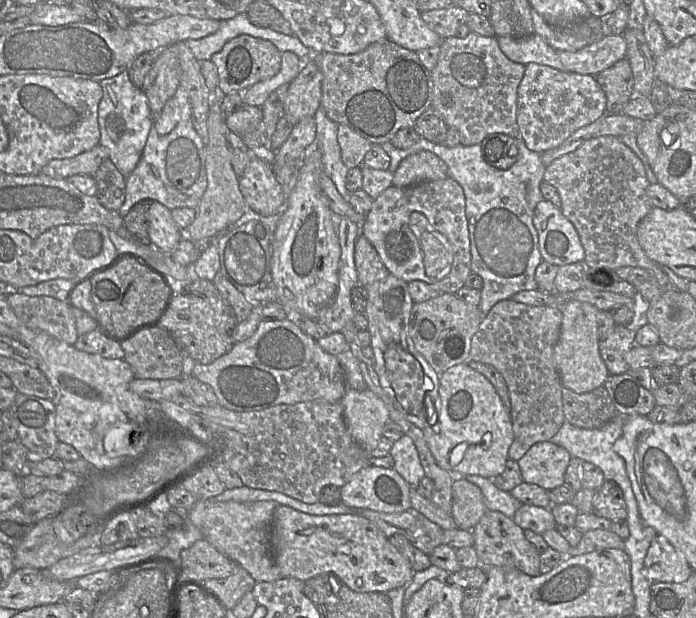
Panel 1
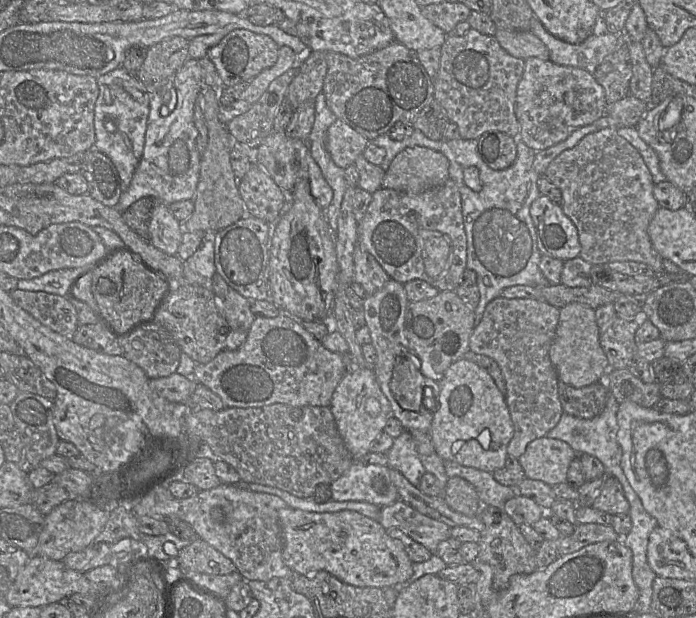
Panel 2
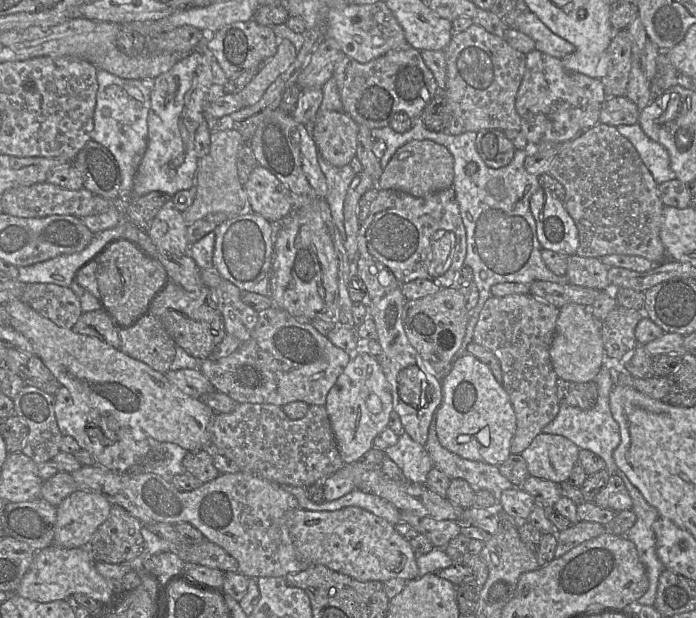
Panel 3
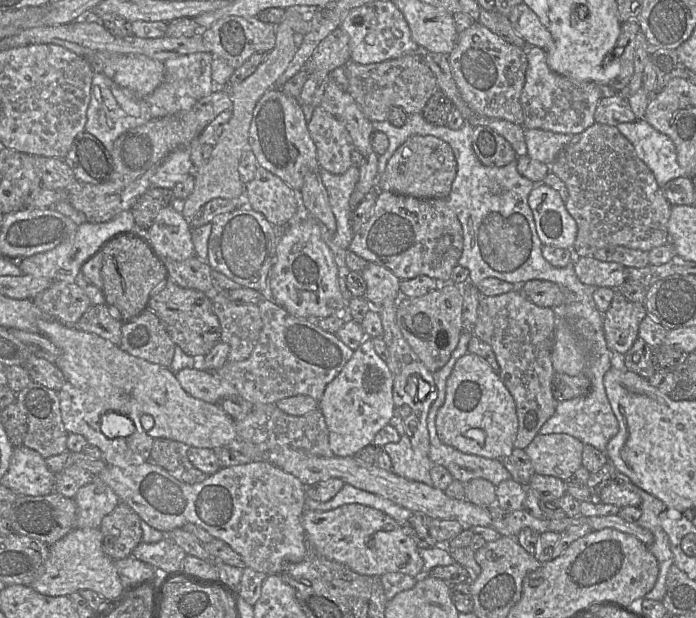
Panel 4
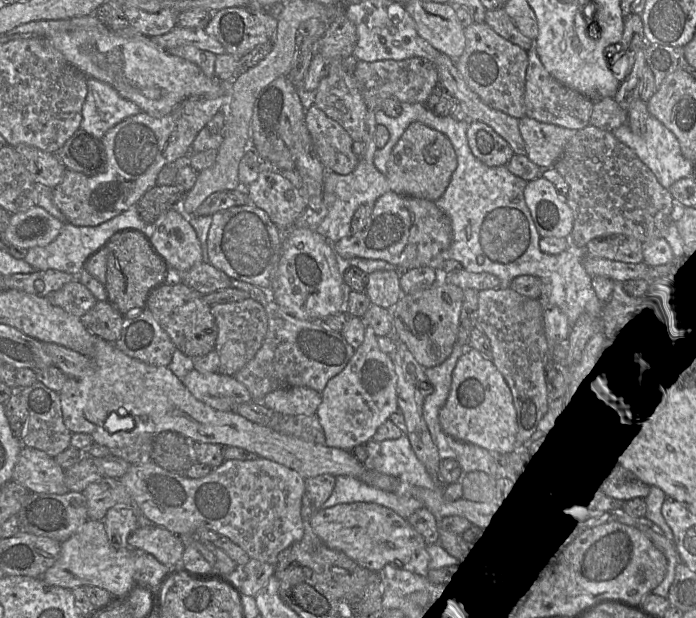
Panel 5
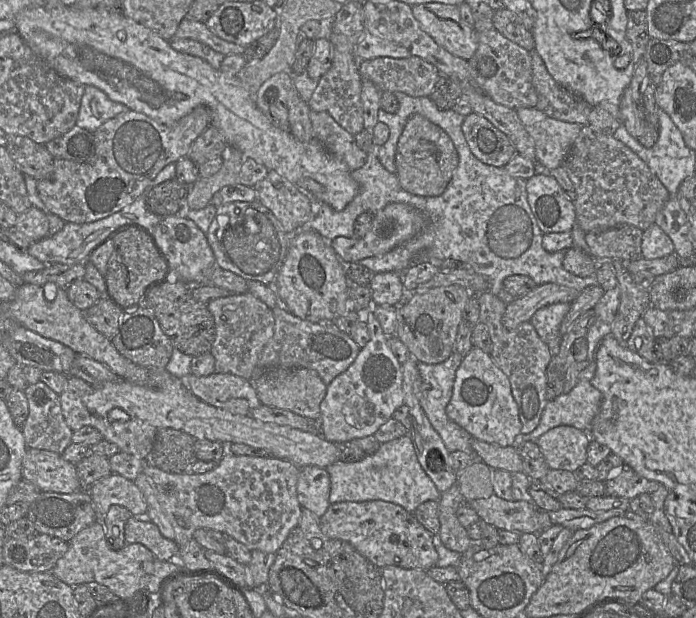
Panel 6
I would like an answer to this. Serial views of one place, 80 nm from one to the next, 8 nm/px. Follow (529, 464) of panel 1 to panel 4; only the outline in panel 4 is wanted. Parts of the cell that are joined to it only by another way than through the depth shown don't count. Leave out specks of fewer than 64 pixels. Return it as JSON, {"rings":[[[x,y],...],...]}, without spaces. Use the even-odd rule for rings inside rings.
{"rings":[[[539,433],[524,450],[536,474],[567,481],[582,466],[583,447],[579,439],[569,434]]]}

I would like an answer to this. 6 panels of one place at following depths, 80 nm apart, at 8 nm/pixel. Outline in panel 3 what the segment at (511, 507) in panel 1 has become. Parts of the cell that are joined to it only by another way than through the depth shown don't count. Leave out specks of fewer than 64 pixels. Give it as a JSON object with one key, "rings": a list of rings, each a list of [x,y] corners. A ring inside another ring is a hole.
{"rings":[[[436,412],[433,414],[425,449],[433,466],[450,480],[465,480],[474,492],[490,491],[499,503],[503,491],[514,487],[499,471],[498,465],[464,459],[441,446],[436,434]]]}

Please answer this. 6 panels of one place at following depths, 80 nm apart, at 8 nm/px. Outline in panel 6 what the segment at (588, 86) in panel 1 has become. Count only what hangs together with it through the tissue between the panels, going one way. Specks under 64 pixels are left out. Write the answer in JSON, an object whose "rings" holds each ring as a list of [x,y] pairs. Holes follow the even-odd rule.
{"rings":[[[533,50],[532,83],[538,100],[535,106],[547,116],[581,126],[588,124],[592,106],[578,95],[561,87],[549,74],[542,58]]]}

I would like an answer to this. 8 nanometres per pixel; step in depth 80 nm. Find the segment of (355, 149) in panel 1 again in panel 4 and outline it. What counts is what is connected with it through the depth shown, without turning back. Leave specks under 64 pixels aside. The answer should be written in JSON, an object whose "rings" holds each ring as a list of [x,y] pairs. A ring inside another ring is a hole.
{"rings":[[[316,106],[308,129],[316,146],[321,169],[340,175],[353,165],[351,152],[355,146],[342,122],[321,106]]]}

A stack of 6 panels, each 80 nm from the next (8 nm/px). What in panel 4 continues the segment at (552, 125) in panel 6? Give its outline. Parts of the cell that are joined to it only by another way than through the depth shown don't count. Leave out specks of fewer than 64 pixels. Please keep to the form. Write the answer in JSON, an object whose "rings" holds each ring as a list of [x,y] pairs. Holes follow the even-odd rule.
{"rings":[[[525,129],[527,155],[534,160],[551,165],[573,136],[548,130]]]}

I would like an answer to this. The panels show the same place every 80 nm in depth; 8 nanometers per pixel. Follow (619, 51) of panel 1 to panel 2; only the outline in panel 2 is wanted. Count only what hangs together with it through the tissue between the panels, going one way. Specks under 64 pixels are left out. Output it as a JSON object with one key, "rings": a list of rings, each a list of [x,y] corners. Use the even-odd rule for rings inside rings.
{"rings":[[[533,17],[529,31],[546,45],[549,60],[559,65],[572,66],[591,73],[594,73],[603,59],[621,44],[621,35],[604,31],[595,32],[581,43],[571,44],[548,32],[536,17]]]}

